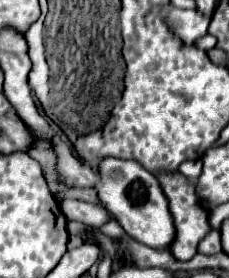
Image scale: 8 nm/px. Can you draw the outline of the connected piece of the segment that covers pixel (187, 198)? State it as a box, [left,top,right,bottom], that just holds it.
[156,172,210,260]

